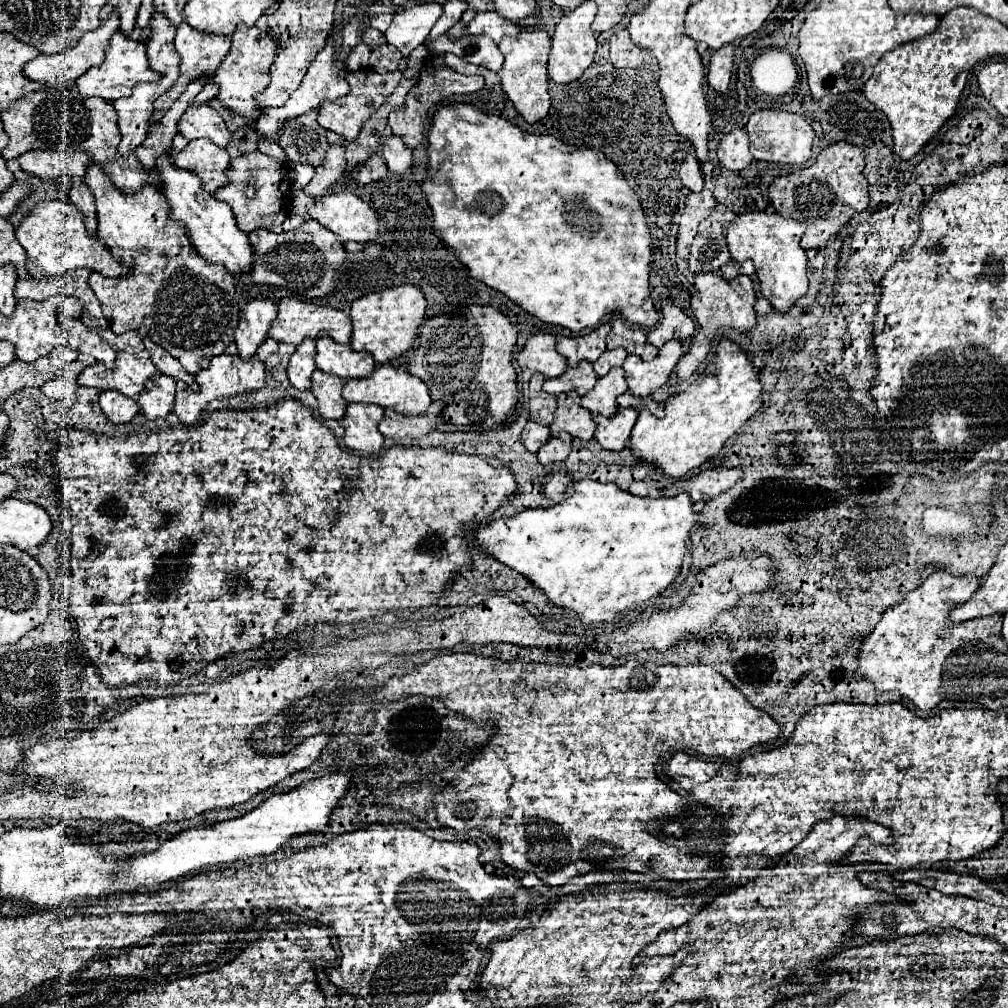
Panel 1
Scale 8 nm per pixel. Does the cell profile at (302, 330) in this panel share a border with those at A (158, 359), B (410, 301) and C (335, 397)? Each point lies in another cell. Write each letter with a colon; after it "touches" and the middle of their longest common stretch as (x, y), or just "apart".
A: apart
B: touches (351, 328)
C: apart

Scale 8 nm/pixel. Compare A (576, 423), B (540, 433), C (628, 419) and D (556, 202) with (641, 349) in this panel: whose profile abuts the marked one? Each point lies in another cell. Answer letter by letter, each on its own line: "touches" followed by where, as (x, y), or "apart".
A: apart
B: apart
C: apart
D: touches (630, 325)

